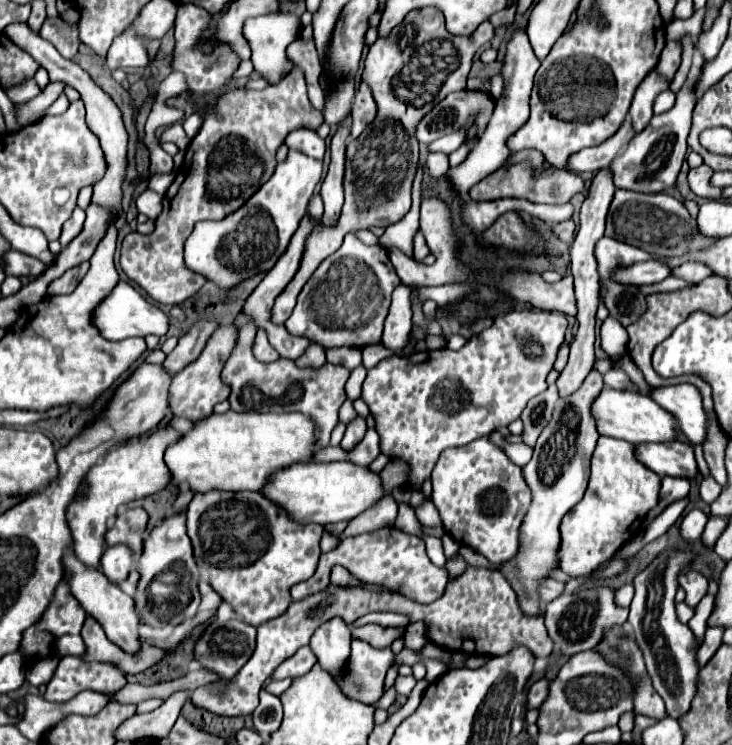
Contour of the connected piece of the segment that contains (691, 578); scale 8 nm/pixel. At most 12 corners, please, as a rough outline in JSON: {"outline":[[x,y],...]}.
{"outline":[[698,572],[678,578],[686,604],[694,606],[708,592],[708,580]]}

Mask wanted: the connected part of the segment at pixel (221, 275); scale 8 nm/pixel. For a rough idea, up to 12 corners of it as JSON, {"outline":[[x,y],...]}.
{"outline":[[290,150],[186,266],[222,288],[268,272],[306,214],[322,160]]}

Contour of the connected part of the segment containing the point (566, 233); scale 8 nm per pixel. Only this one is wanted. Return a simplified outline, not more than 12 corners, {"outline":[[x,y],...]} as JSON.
{"outline":[[560,222],[554,226],[554,234],[564,240],[574,240],[574,222]]}

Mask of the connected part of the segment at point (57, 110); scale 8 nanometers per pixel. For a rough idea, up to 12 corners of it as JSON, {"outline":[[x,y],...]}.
{"outline":[[65,94],[46,110],[46,115],[64,113],[70,105]]}

